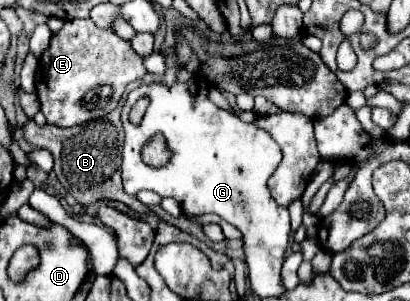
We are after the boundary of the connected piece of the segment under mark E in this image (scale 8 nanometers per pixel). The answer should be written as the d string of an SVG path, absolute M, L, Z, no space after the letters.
M67 20L39 58L35 88L47 122L69 128L109 114L119 104L127 84L145 74L143 60L113 30L97 28L91 20Z

